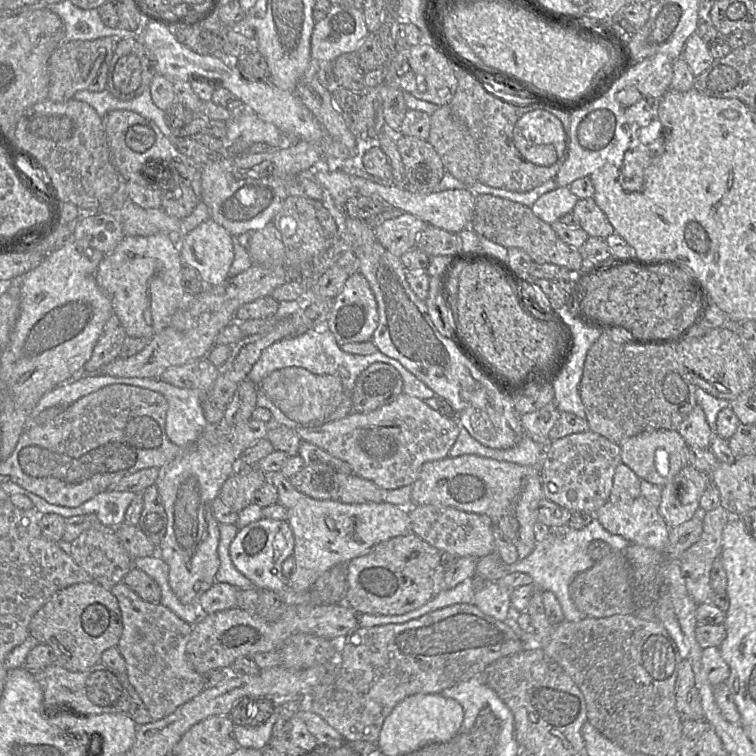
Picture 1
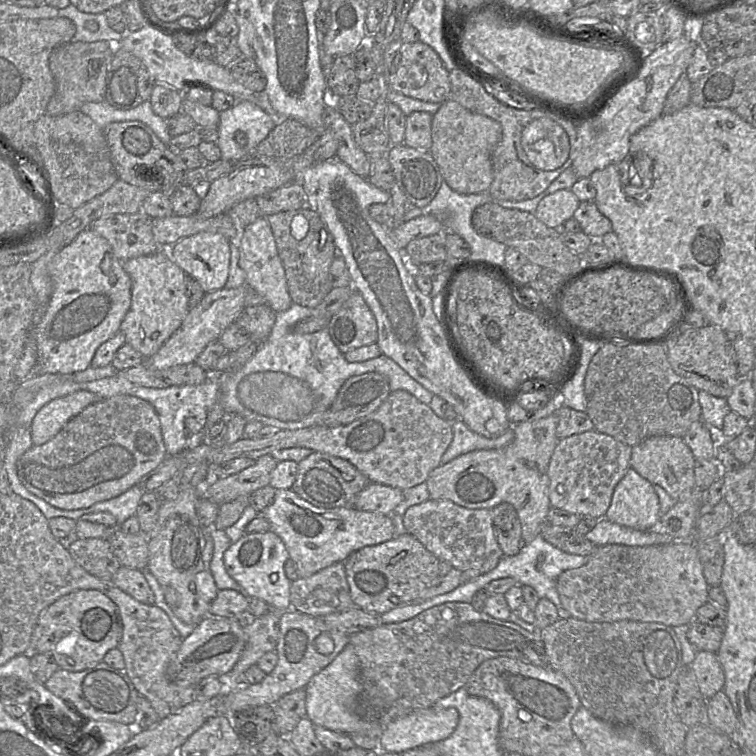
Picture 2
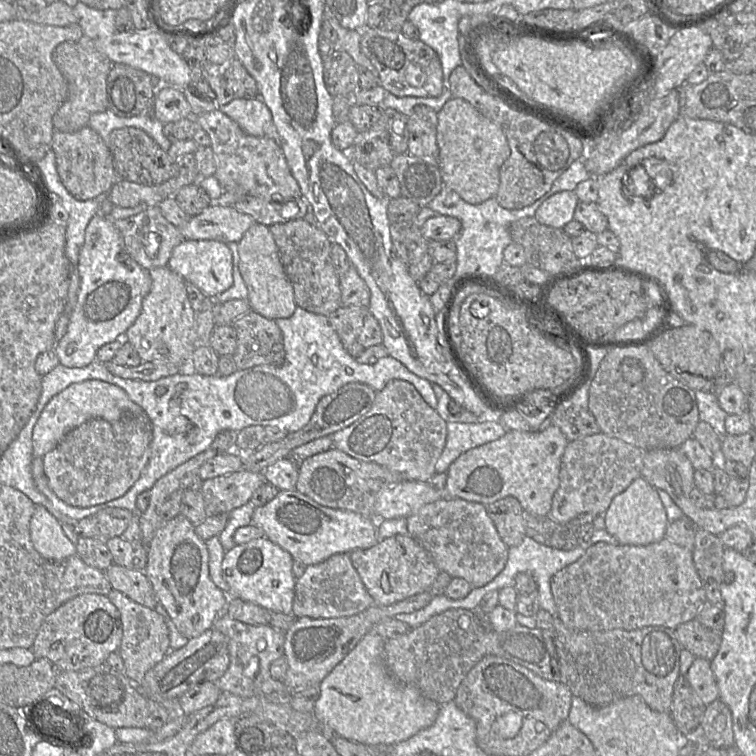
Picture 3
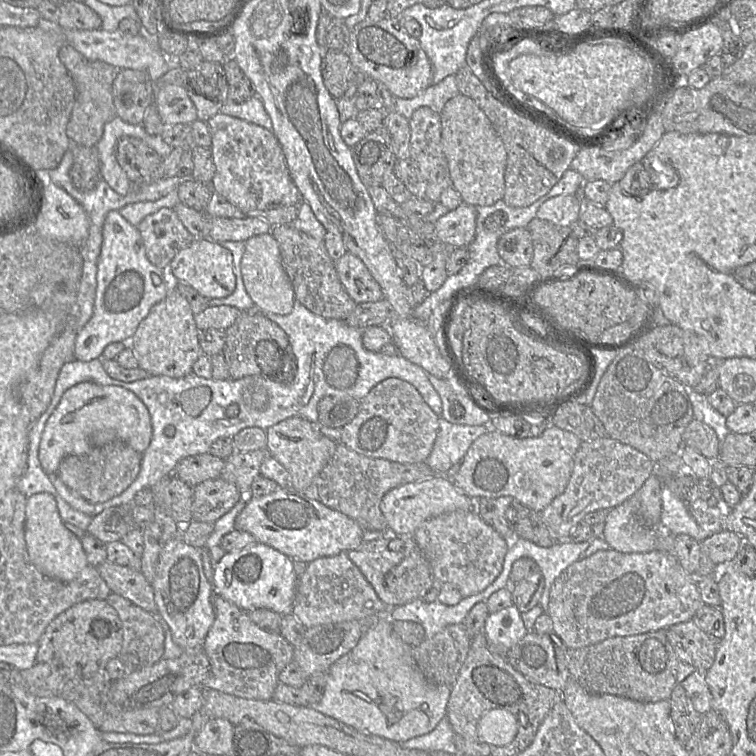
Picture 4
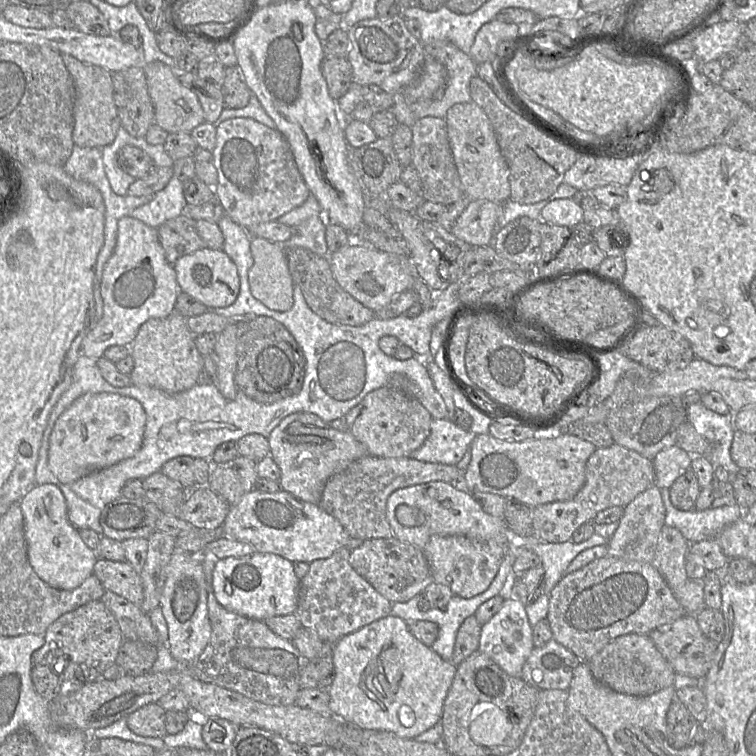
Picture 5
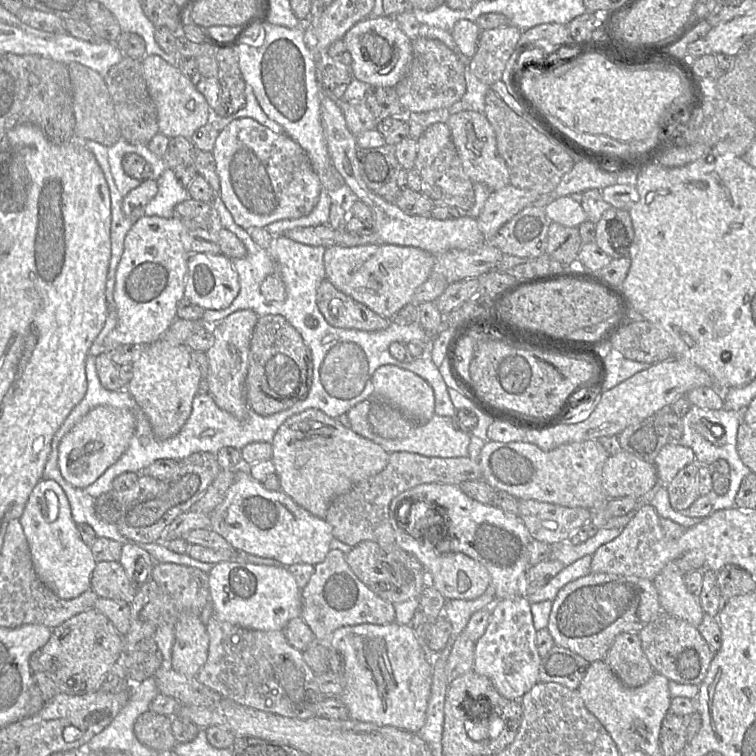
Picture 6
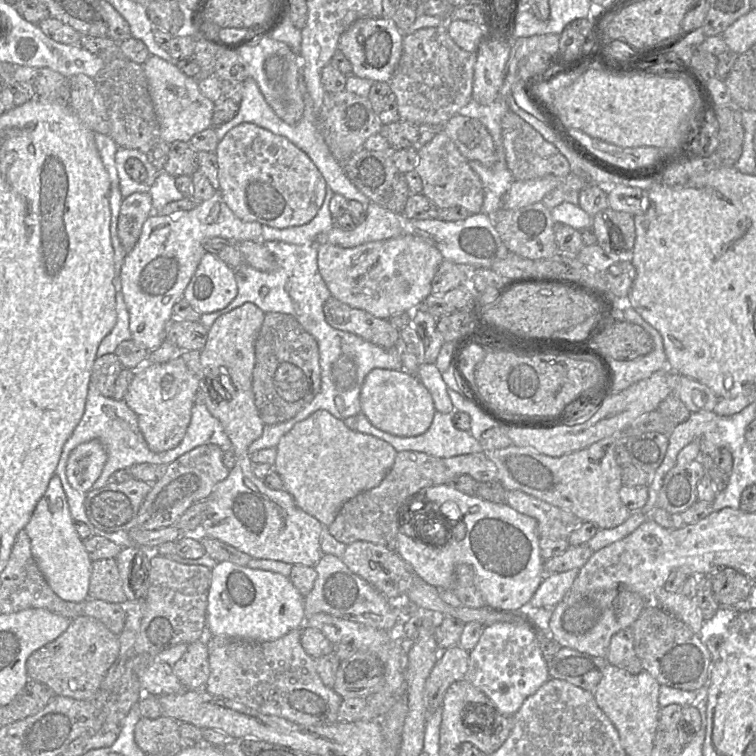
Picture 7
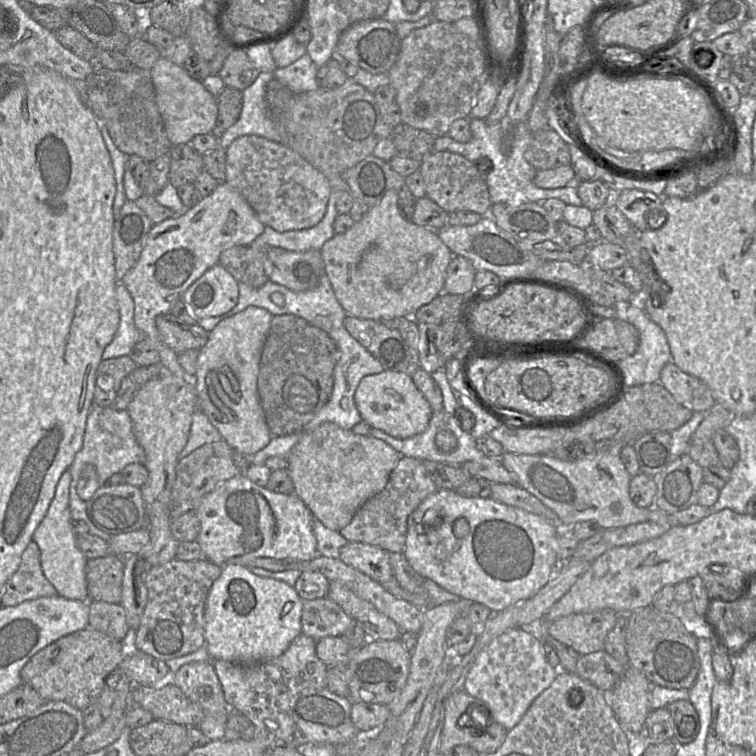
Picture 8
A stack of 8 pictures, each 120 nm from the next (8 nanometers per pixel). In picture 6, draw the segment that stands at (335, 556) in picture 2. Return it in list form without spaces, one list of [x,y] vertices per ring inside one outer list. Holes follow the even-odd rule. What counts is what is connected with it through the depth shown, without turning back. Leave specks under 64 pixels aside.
[[[241,465],[224,501],[210,514],[211,529],[221,535],[238,552],[272,558],[283,566],[322,563],[334,538],[326,519],[314,516],[283,491],[269,491]]]

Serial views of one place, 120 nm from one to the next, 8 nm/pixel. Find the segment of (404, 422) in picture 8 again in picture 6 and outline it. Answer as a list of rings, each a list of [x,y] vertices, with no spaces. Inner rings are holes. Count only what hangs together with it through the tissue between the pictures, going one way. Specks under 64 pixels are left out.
[[[394,365],[376,369],[372,376],[373,399],[387,402],[402,411],[416,425],[426,424],[434,415],[435,399],[431,386],[418,375]]]

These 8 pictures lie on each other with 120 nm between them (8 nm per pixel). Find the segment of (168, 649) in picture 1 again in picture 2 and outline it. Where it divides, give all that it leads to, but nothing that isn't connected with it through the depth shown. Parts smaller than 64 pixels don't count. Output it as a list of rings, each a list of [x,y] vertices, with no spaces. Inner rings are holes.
[[[110,584],[108,597],[116,604],[123,623],[123,636],[118,645],[125,662],[125,673],[137,692],[146,698],[163,719],[195,700],[194,686],[180,686],[167,677],[167,669],[179,651],[183,638],[167,614],[156,605],[146,605]]]

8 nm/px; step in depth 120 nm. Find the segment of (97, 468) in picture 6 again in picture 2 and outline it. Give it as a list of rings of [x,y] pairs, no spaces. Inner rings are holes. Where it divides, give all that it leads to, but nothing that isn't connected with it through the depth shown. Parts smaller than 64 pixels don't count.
[[[86,390],[76,391],[56,398],[44,405],[31,424],[31,439],[34,445],[42,445],[52,439],[74,416],[87,406],[100,401],[97,394]]]

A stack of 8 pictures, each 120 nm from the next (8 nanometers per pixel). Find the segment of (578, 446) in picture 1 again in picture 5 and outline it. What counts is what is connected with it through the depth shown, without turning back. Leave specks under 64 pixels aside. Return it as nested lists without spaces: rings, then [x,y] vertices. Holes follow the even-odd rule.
[[[614,443],[613,445],[611,445],[610,447],[607,447],[607,448],[597,448],[595,450],[595,452],[589,457],[589,459],[586,463],[585,483],[584,483],[583,487],[580,489],[580,491],[572,499],[566,500],[566,501],[556,501],[556,502],[545,503],[545,504],[542,504],[542,505],[532,508],[533,525],[534,525],[534,529],[535,529],[535,538],[537,538],[540,541],[548,542],[548,543],[564,543],[566,541],[572,541],[571,539],[572,539],[574,532],[583,523],[585,523],[587,521],[592,521],[596,525],[596,523],[594,522],[594,518],[596,517],[596,515],[600,511],[605,510],[609,507],[613,507],[613,506],[625,507],[632,500],[634,500],[640,493],[642,493],[643,491],[645,491],[646,489],[648,489],[649,487],[654,485],[654,483],[655,483],[655,473],[654,473],[653,462],[651,460],[643,457],[642,455],[640,455],[636,451],[627,449],[623,446],[616,444],[616,443]]]

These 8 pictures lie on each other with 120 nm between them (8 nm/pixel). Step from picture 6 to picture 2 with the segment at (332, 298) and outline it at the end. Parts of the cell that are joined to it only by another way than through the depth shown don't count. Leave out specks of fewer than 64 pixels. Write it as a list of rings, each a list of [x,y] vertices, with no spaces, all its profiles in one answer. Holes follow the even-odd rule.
[[[313,208],[279,212],[267,217],[283,263],[289,294],[293,303],[316,308],[333,288],[330,266],[338,251],[333,236]]]

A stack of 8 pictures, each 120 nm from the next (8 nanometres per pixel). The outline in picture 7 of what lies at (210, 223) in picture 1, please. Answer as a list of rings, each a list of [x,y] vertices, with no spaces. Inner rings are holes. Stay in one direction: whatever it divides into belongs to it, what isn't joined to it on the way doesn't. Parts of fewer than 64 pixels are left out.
[[[206,252],[182,298],[201,314],[206,314],[228,306],[236,297],[237,289],[235,270]]]

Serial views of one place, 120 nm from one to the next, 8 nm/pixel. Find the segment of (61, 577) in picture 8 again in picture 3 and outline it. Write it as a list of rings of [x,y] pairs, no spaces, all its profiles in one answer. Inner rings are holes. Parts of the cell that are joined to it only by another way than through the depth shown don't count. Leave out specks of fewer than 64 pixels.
[[[36,505],[30,521],[35,550],[45,559],[60,562],[76,555],[76,545],[65,535],[61,523],[43,506]]]

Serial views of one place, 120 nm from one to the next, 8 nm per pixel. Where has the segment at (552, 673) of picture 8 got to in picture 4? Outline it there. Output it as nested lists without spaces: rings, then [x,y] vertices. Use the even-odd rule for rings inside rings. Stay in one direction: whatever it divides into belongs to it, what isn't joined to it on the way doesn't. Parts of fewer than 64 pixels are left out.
[[[512,604],[488,615],[484,633],[492,648],[500,654],[506,653],[528,633],[521,614]]]

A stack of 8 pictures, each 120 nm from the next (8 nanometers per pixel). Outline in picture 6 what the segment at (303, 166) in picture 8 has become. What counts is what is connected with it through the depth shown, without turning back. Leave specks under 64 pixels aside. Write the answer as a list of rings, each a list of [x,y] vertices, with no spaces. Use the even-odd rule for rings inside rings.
[[[252,118],[233,120],[217,136],[212,151],[219,177],[219,197],[234,222],[247,230],[310,214],[319,201],[321,181],[302,147]]]

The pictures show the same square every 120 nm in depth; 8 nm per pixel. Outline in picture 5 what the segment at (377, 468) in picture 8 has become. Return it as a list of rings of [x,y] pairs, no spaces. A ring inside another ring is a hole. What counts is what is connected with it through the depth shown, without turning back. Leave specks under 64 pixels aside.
[[[293,413],[284,418],[268,438],[270,456],[281,471],[281,489],[294,497],[319,504],[328,479],[344,470],[353,461],[368,455],[367,448],[349,431],[333,428],[317,415]]]

